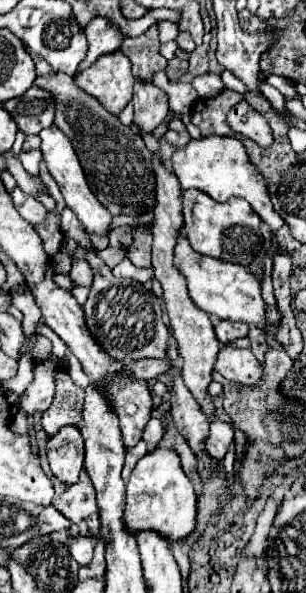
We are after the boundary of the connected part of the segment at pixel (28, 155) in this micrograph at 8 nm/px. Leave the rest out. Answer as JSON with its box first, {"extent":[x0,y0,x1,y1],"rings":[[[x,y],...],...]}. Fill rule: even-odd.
{"extent":[21,150,41,176],"rings":[[[35,150],[21,152],[21,162],[27,168],[27,172],[33,176],[39,174],[39,160],[41,160],[41,152],[35,152]]]}

